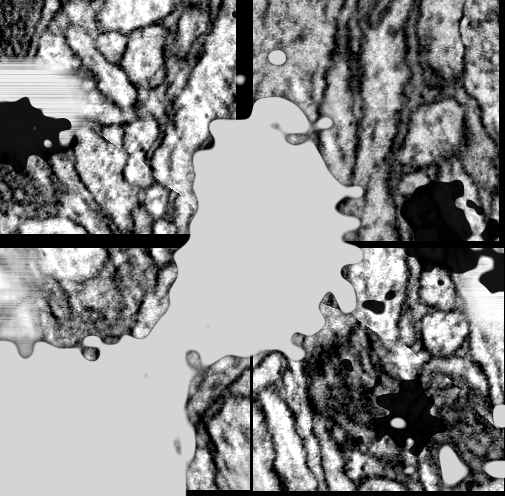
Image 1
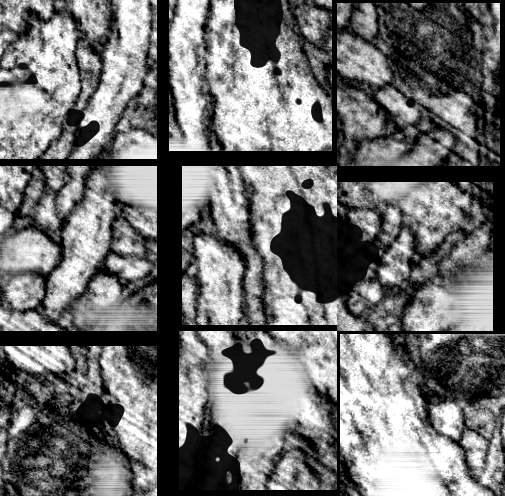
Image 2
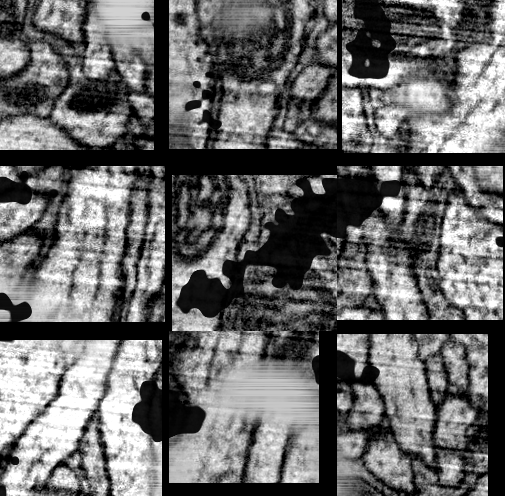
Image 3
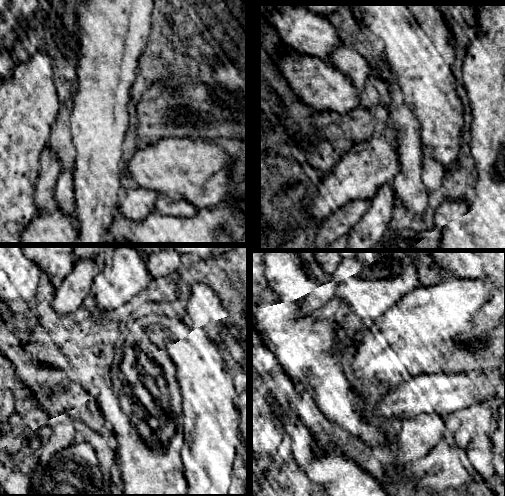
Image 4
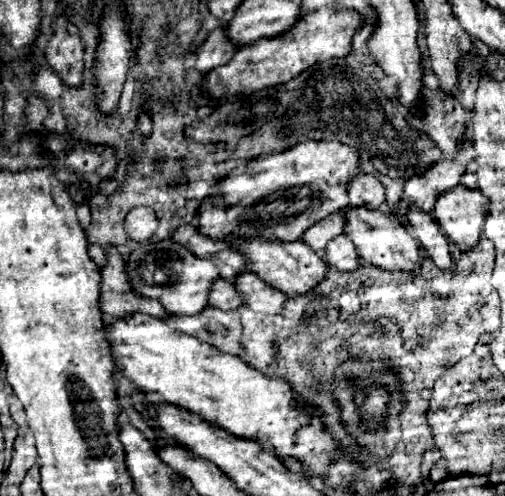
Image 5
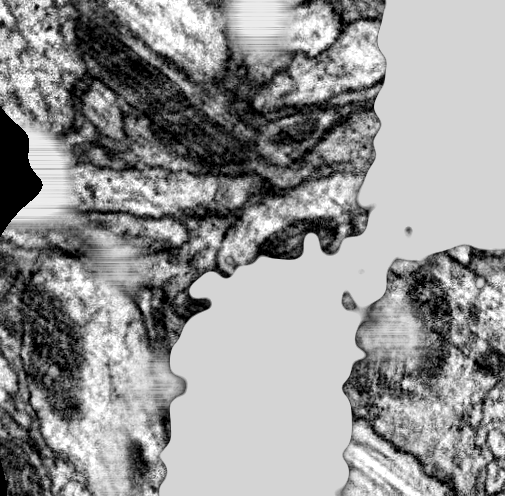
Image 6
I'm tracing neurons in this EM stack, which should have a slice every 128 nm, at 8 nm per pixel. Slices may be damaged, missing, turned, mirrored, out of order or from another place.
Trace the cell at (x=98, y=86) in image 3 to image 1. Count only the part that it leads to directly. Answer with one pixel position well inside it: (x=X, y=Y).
(x=68, y=253)

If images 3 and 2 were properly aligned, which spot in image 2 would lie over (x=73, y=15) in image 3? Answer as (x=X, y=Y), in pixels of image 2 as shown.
(x=423, y=206)

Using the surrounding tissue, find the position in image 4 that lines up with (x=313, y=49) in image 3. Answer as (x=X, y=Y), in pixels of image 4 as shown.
(x=365, y=41)

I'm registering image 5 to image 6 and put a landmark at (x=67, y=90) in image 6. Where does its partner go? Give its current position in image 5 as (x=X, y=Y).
(x=44, y=53)

